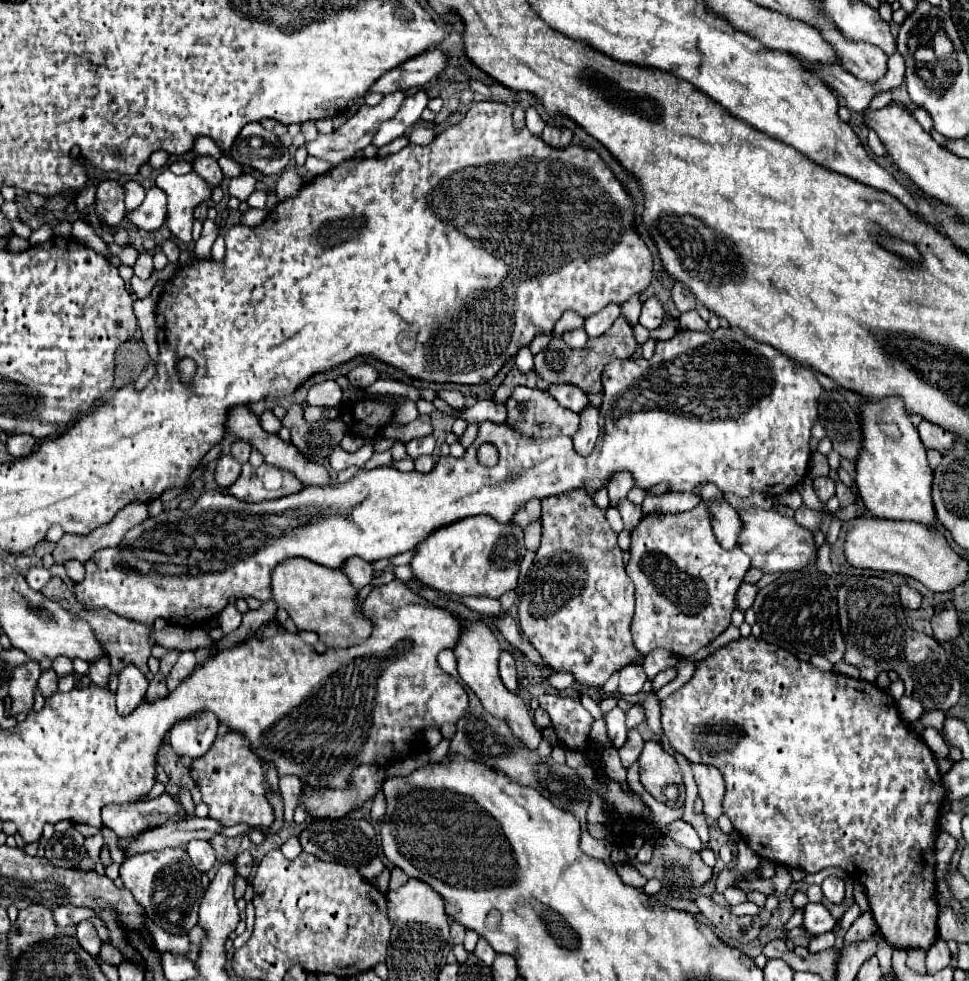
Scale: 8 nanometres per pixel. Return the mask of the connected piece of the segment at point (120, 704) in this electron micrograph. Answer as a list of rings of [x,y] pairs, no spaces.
[[[128,665],[120,675],[118,675],[118,691],[116,691],[116,709],[120,715],[130,715],[144,699],[148,679],[136,671],[136,667]]]

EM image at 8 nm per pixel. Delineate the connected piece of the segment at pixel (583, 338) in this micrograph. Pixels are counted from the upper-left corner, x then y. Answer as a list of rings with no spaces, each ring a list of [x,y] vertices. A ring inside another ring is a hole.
[[[580,327],[580,329],[566,331],[566,333],[562,335],[562,339],[564,339],[564,341],[570,345],[570,347],[584,347],[584,343],[588,341],[588,335],[586,335],[584,327]]]

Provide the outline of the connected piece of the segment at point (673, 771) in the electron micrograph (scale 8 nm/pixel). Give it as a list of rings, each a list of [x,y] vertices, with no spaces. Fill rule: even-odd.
[[[648,741],[638,757],[638,763],[640,781],[656,801],[668,807],[684,805],[684,781],[672,755],[668,755],[658,743]]]

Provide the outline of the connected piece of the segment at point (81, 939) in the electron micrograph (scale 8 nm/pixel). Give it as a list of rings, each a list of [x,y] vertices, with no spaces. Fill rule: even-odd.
[[[82,921],[78,923],[78,929],[76,929],[76,937],[78,937],[78,943],[82,945],[84,951],[88,951],[92,957],[96,957],[100,953],[100,947],[102,947],[102,941],[98,939],[96,935],[96,929],[90,921]]]

